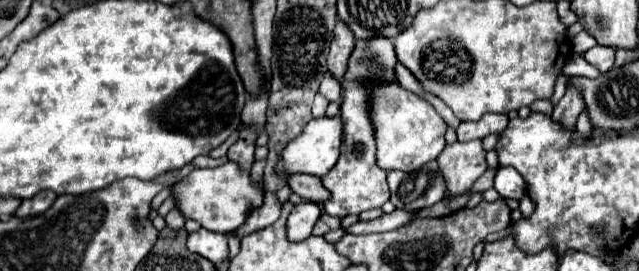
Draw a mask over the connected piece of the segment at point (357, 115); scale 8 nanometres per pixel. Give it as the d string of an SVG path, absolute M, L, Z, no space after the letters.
M373 37L373 39L357 39L355 49L349 57L349 69L341 79L343 87L343 103L339 117L343 119L343 143L341 157L335 167L323 177L323 185L331 191L329 201L325 201L325 213L333 217L359 215L367 209L381 207L389 201L387 173L379 169L375 159L375 127L371 121L371 97L373 89L383 83L397 83L395 77L397 53L395 45L389 37Z

